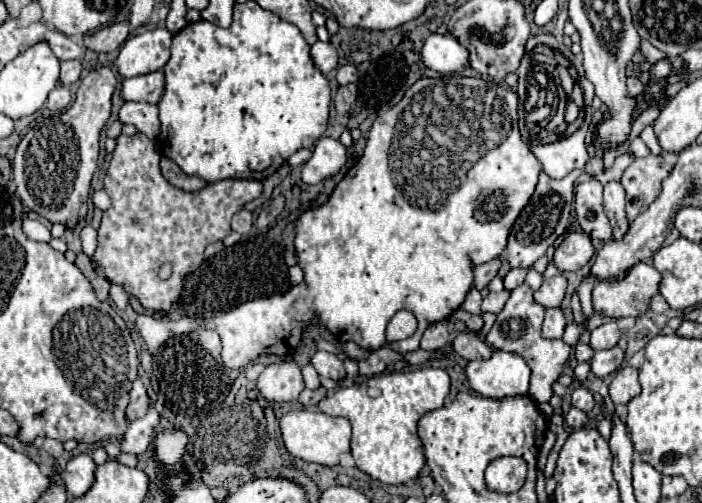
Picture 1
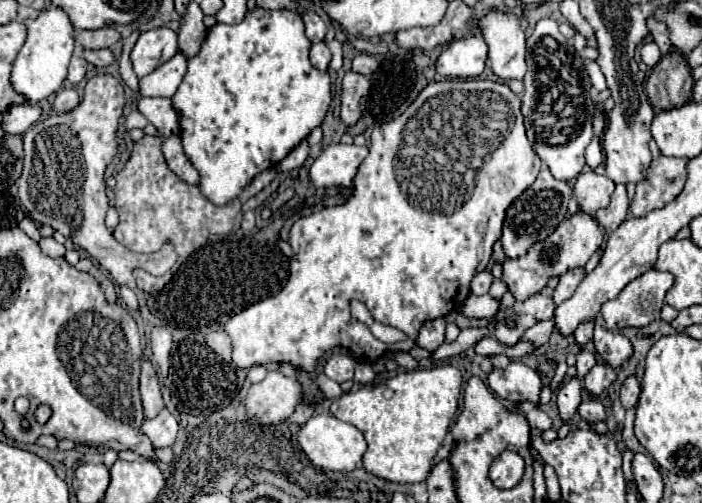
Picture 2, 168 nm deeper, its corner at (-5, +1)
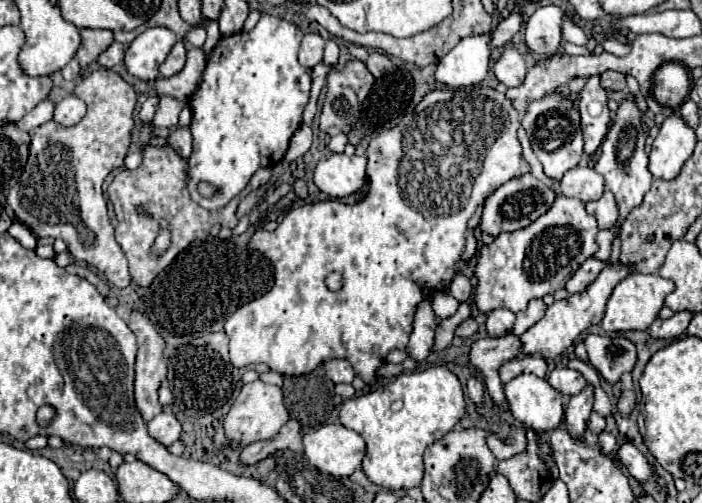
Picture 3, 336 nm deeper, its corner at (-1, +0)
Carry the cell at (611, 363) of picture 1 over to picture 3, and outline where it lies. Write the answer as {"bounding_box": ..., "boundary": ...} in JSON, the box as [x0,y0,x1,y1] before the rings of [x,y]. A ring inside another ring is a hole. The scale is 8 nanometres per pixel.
{"bounding_box":[565,386,593,442],"boundary":[[[587,386],[577,396],[571,396],[565,408],[565,426],[571,438],[581,442],[587,430],[587,418],[593,412],[593,388]]]}

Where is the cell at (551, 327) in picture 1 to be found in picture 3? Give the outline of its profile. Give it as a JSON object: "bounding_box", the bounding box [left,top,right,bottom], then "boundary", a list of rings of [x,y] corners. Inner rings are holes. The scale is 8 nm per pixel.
{"bounding_box":[469,334,519,410],"boundary":[[[507,334],[501,338],[481,338],[475,340],[469,352],[469,362],[483,374],[485,388],[493,402],[501,404],[501,410],[509,410],[503,394],[503,382],[499,380],[499,368],[517,358],[519,354],[519,338],[515,334]]]}

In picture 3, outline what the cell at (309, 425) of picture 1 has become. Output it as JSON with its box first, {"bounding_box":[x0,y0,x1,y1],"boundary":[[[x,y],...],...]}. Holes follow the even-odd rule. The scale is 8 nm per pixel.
{"bounding_box":[303,424,365,478],"boundary":[[[325,424],[303,436],[307,460],[335,478],[351,476],[365,456],[365,440],[343,424]]]}

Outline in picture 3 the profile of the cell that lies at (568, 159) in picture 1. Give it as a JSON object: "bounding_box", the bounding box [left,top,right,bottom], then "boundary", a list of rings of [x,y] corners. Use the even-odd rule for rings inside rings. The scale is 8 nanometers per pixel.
{"bounding_box":[531,128,584,180],"boundary":[[[575,128],[573,138],[569,142],[565,142],[563,146],[559,146],[557,150],[553,150],[553,152],[543,150],[539,144],[533,142],[533,138],[531,138],[531,146],[533,146],[533,152],[543,166],[545,176],[549,176],[553,180],[561,180],[567,170],[575,168],[579,164],[581,154],[584,153],[584,142],[579,140],[579,130],[577,128]]]}

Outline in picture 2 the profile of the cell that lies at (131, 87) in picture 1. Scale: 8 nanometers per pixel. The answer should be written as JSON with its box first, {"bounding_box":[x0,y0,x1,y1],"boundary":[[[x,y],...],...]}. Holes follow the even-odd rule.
{"bounding_box":[139,53,187,97],"boundary":[[[177,53],[173,59],[157,67],[147,77],[139,79],[141,97],[171,97],[175,95],[183,75],[187,71],[187,59],[183,53]]]}

